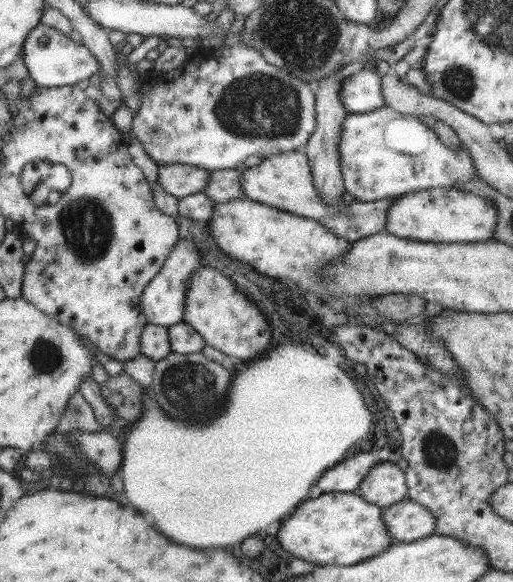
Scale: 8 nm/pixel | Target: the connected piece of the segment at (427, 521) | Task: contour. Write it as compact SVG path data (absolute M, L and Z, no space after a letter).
M409 499L382 509L387 531L395 542L410 542L434 533L436 519L430 511Z

